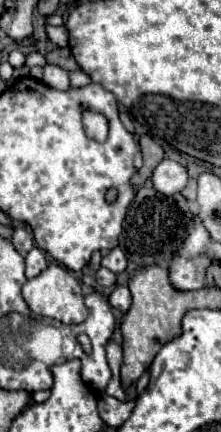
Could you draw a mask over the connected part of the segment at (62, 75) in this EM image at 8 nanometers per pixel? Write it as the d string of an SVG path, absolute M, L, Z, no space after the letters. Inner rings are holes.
M46 65L44 67L44 83L48 83L50 87L56 87L60 91L68 91L70 87L70 79L68 79L68 71L58 67L58 65Z

